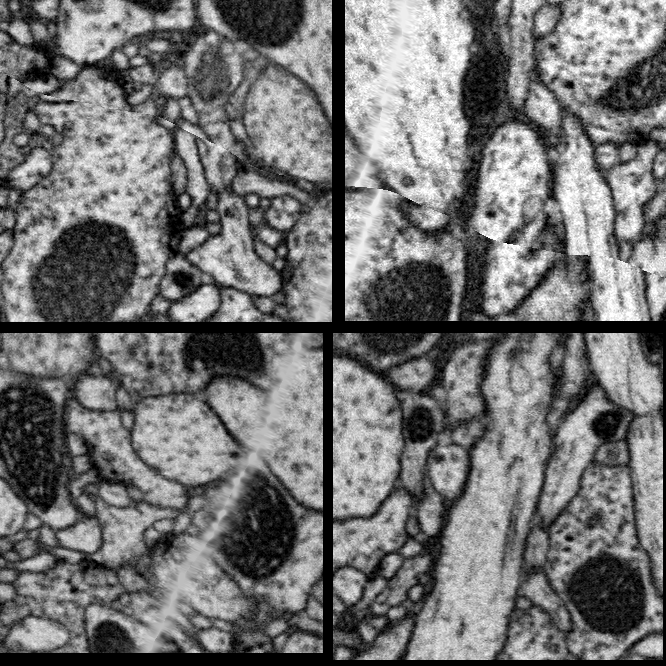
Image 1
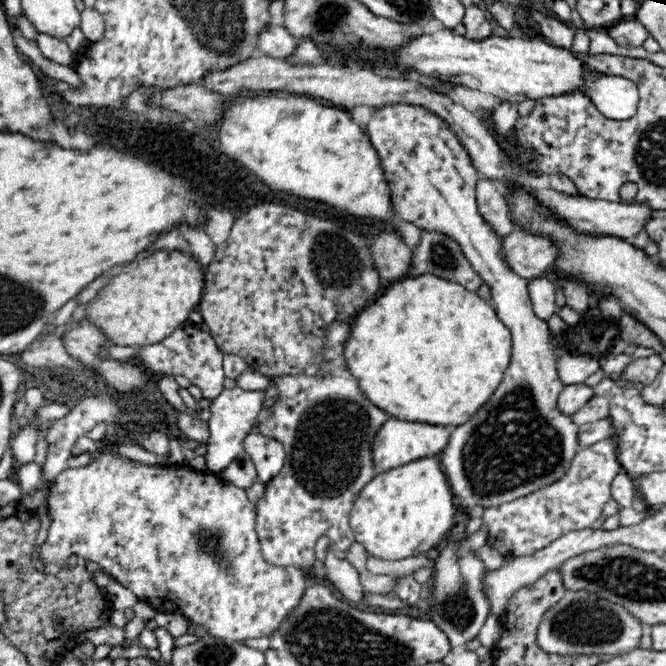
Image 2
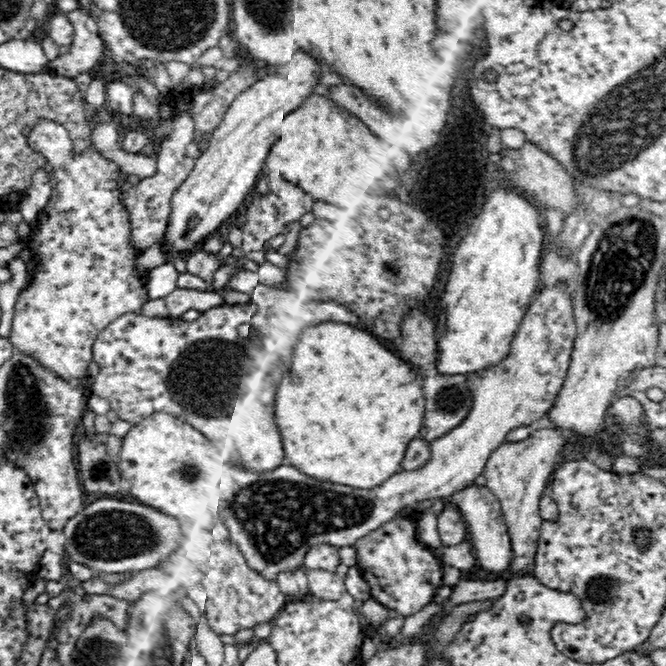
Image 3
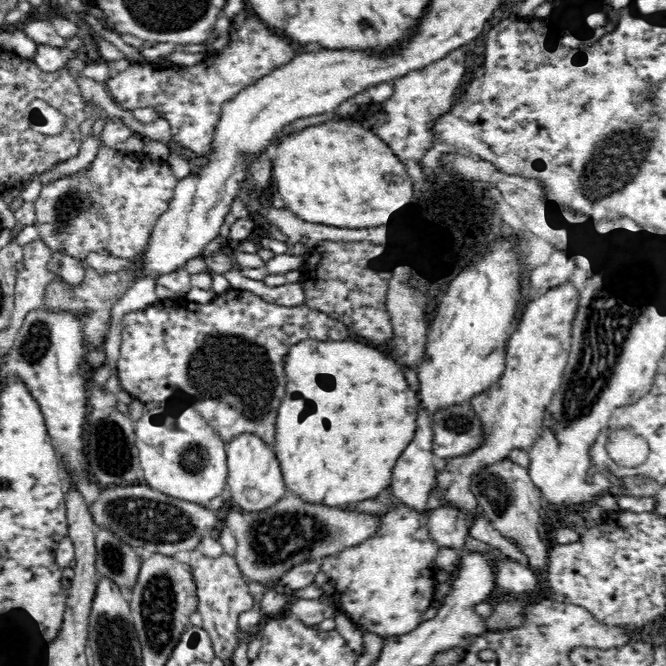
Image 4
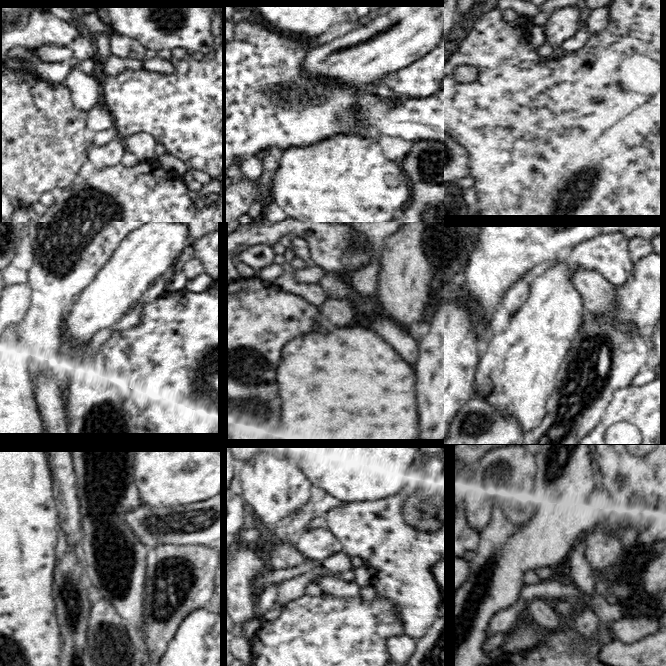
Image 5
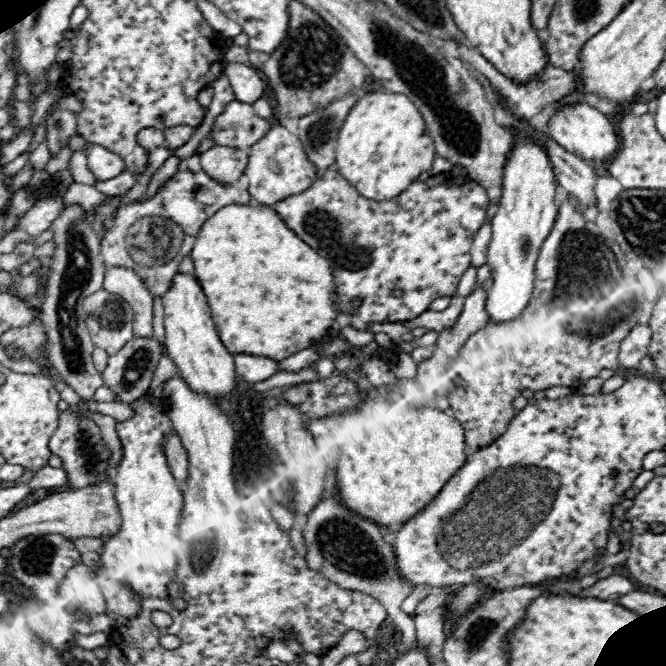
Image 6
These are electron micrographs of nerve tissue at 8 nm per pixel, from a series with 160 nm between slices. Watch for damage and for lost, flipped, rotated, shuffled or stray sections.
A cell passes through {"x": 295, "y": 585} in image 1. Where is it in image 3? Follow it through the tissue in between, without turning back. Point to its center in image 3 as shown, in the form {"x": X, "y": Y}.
{"x": 276, "y": 518}

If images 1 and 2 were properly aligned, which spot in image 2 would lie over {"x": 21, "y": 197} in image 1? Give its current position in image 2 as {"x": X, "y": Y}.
{"x": 126, "y": 601}

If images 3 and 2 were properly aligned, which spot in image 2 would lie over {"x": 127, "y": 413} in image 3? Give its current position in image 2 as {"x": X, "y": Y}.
{"x": 346, "y": 542}

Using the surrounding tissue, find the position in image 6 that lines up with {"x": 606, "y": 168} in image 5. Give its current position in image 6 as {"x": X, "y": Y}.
{"x": 193, "y": 616}

